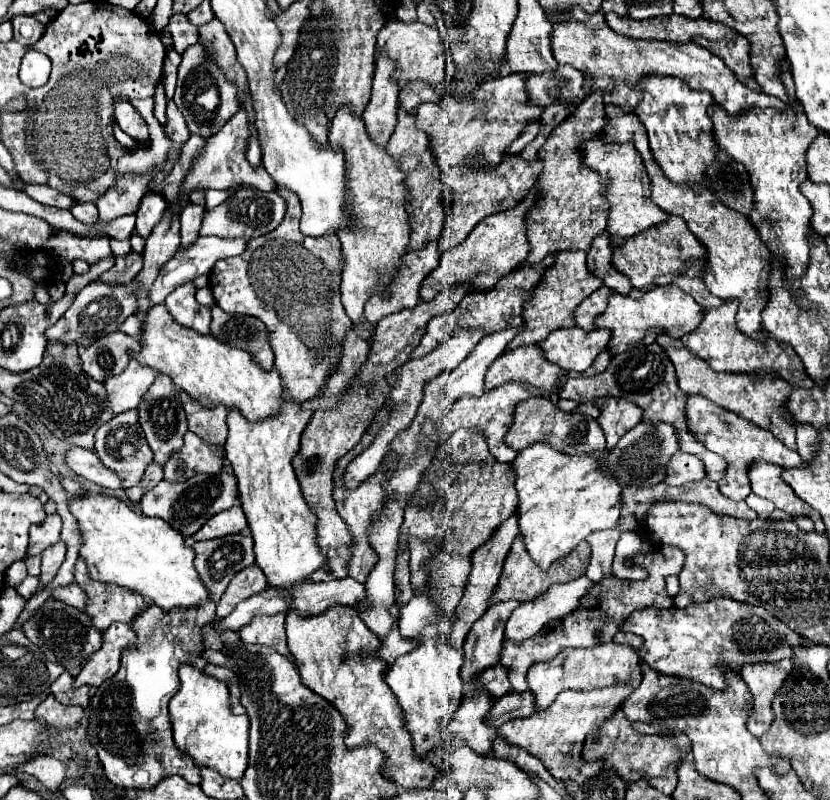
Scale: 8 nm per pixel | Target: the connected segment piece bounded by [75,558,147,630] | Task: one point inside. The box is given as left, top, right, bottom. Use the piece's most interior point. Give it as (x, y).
(107, 603)

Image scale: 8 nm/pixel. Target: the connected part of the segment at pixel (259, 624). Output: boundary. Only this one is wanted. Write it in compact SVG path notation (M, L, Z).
M273 614L273 616L255 616L249 626L243 626L239 632L243 642L251 644L267 644L279 650L279 654L291 658L287 636L285 636L285 614Z

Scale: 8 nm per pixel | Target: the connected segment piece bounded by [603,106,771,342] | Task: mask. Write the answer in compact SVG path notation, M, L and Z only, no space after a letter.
M607 106L609 114L609 130L605 130L603 140L607 142L625 142L633 140L637 152L643 156L647 174L651 178L651 200L663 208L665 212L677 214L685 218L689 224L689 230L705 244L707 254L709 254L709 274L705 274L703 282L707 288L731 302L735 300L739 310L737 310L737 328L759 342L765 342L765 334L761 328L761 312L765 310L769 302L769 276L771 276L771 254L765 242L761 240L755 224L751 218L745 214L725 206L709 188L695 186L695 190L681 190L681 186L673 186L665 174L661 174L661 168L653 162L649 144L647 144L647 134L645 126L641 126L641 120L635 114L621 112L615 106Z

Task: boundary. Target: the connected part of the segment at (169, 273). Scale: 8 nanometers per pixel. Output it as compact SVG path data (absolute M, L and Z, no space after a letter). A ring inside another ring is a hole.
M199 236L195 244L191 244L187 250L177 250L177 254L165 264L165 270L161 270L161 274L157 276L157 282L153 284L153 304L161 304L169 292L173 292L177 286L191 282L193 278L201 276L201 274L209 274L211 268L215 266L217 260L225 260L231 256L239 256L243 254L243 250L247 248L247 238L219 238L219 236Z

